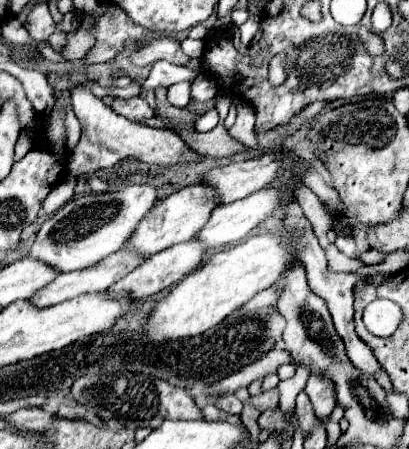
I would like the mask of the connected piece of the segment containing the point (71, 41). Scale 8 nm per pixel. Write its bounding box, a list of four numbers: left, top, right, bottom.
[62,17,96,63]

